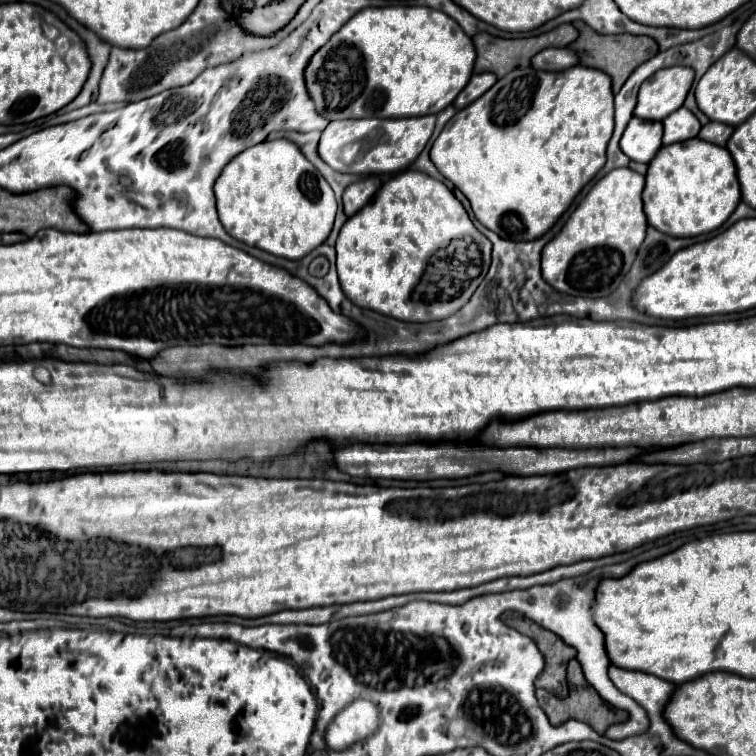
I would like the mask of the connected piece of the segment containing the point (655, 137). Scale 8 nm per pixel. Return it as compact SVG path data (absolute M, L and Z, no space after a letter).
M632 117L620 139L620 149L632 161L650 163L660 147L662 147L662 123Z

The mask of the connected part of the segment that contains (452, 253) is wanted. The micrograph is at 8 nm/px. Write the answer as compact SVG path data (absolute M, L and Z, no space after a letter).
M406 171L390 179L372 203L344 223L336 241L336 269L342 291L354 305L400 321L426 323L446 319L470 301L488 271L490 251L490 241L474 227L462 203L444 183L420 171Z

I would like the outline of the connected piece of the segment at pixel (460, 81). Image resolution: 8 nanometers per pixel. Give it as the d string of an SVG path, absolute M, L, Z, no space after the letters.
M368 7L356 13L332 39L316 51L306 67L306 87L316 103L318 113L328 119L350 117L422 117L436 115L454 103L458 93L472 77L476 51L472 39L464 35L462 27L428 7Z

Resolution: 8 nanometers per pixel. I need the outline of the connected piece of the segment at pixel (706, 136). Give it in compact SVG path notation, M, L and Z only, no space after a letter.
M710 121L708 125L704 125L704 127L702 127L702 131L700 131L700 135L698 135L698 137L700 137L700 139L704 139L704 141L710 141L710 143L716 143L716 145L724 147L724 145L726 145L726 141L730 139L732 131L734 131L734 127L732 127L732 125Z

